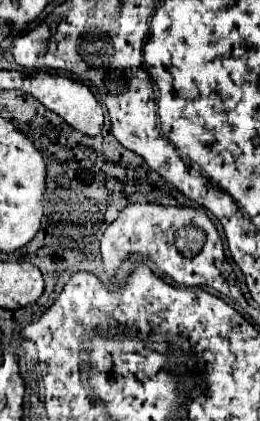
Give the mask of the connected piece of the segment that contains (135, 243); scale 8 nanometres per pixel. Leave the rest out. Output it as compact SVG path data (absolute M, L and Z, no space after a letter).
M128 204L106 228L100 252L110 276L116 274L116 268L128 260L130 254L138 254L182 286L202 286L202 280L208 280L208 268L230 268L224 256L222 238L204 208Z

